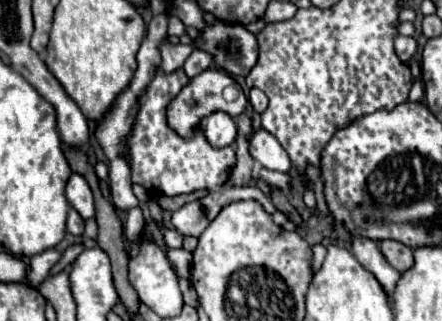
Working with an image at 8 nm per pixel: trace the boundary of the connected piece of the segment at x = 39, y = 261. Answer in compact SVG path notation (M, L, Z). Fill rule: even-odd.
M47 249L39 255L33 255L31 257L31 263L29 263L29 283L33 287L37 287L47 275L49 275L49 269L61 259L61 253L56 249Z

